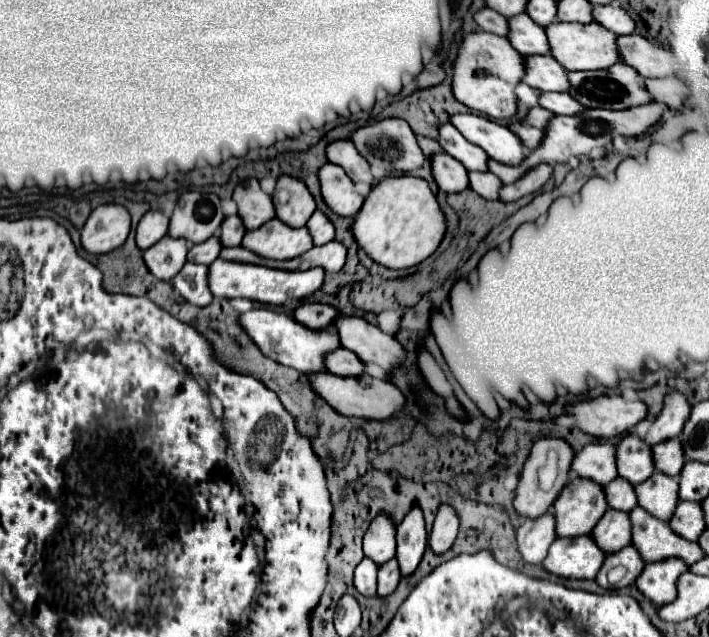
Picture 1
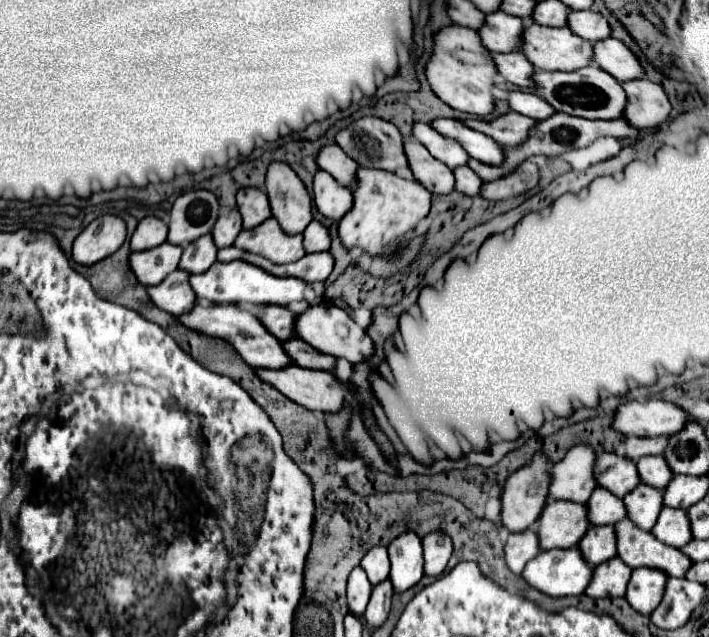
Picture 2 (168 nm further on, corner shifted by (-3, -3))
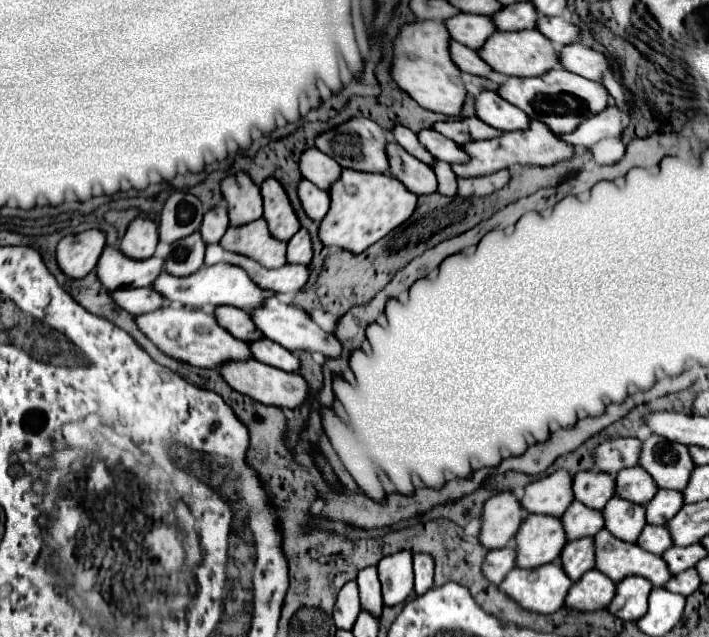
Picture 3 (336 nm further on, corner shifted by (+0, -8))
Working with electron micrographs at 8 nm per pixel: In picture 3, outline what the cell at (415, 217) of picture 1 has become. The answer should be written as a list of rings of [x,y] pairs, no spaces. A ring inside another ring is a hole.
[[[343,170],[331,194],[331,210],[319,228],[319,238],[325,246],[337,246],[359,254],[371,244],[385,238],[389,232],[407,222],[417,208],[417,194],[409,192],[397,178],[387,174],[363,174]]]

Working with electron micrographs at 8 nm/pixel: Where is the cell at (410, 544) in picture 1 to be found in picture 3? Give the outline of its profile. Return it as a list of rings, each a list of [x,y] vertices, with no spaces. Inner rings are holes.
[[[401,550],[385,556],[377,564],[377,570],[383,584],[383,602],[387,606],[405,602],[405,598],[413,592],[413,554],[409,550]]]

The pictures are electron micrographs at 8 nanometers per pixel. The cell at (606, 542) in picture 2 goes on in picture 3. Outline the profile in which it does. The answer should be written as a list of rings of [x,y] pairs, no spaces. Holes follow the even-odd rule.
[[[593,538],[571,540],[561,552],[563,570],[575,580],[579,580],[585,572],[595,568],[595,542]]]

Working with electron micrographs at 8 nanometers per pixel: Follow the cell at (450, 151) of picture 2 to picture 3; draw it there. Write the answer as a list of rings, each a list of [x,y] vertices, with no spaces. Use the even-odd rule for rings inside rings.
[[[395,126],[393,128],[393,136],[397,140],[397,144],[401,144],[407,152],[411,152],[415,158],[423,160],[425,164],[433,164],[435,158],[431,156],[431,152],[417,140],[417,134],[413,130],[409,130],[407,126]]]

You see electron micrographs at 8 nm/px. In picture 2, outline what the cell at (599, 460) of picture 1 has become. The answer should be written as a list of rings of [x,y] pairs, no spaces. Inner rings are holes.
[[[586,445],[572,447],[562,461],[550,467],[548,499],[586,503],[586,499],[596,489],[592,467],[594,451]]]

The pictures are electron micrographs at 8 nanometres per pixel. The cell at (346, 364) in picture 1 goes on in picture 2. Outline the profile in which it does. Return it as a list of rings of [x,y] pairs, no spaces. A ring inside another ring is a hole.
[[[288,339],[282,341],[282,349],[286,351],[286,355],[290,355],[290,359],[294,359],[294,365],[298,367],[308,367],[308,369],[324,369],[330,371],[336,363],[334,357],[330,355],[322,355],[318,351],[314,351],[308,343],[304,343],[302,339]]]

